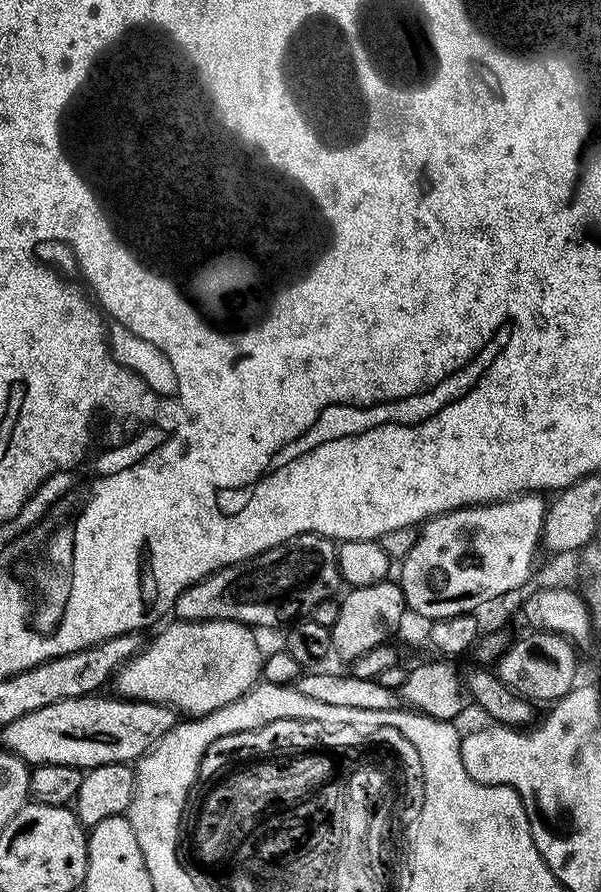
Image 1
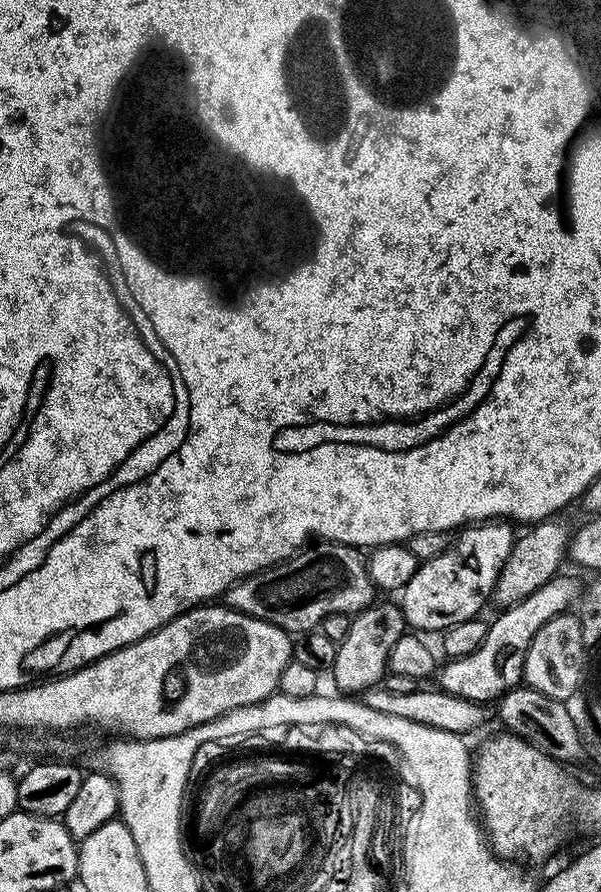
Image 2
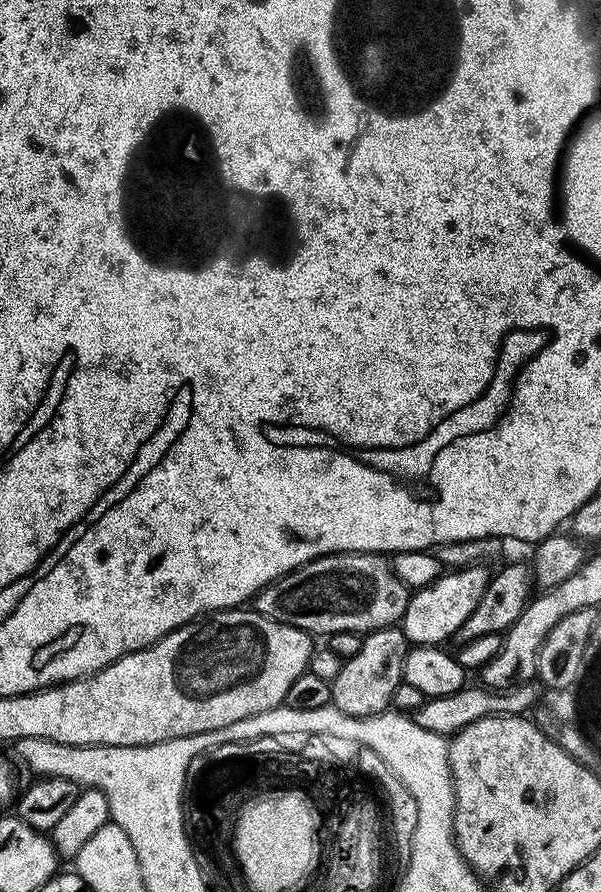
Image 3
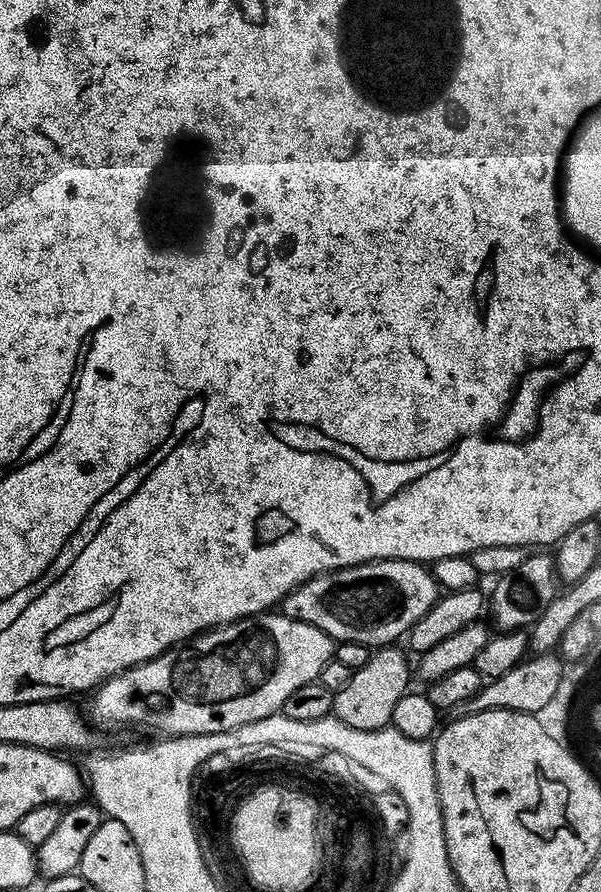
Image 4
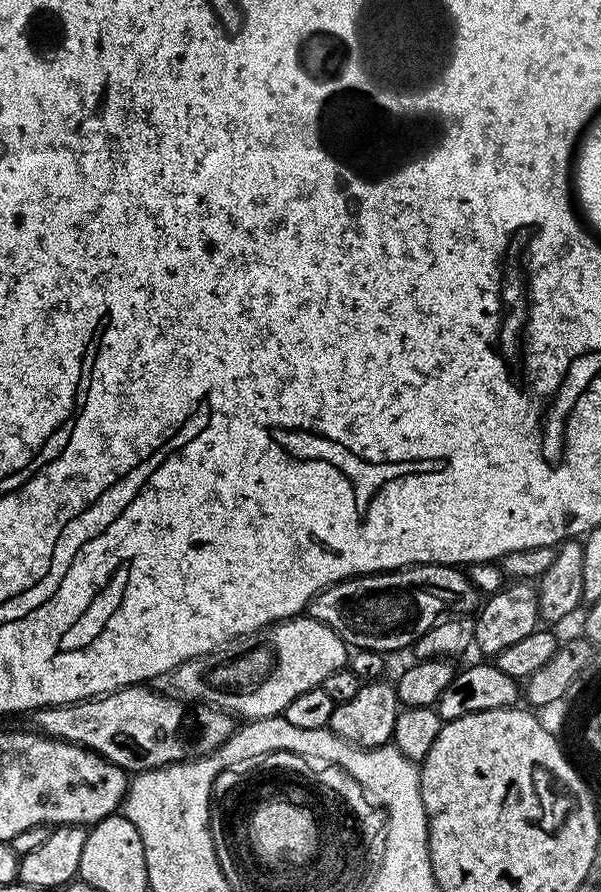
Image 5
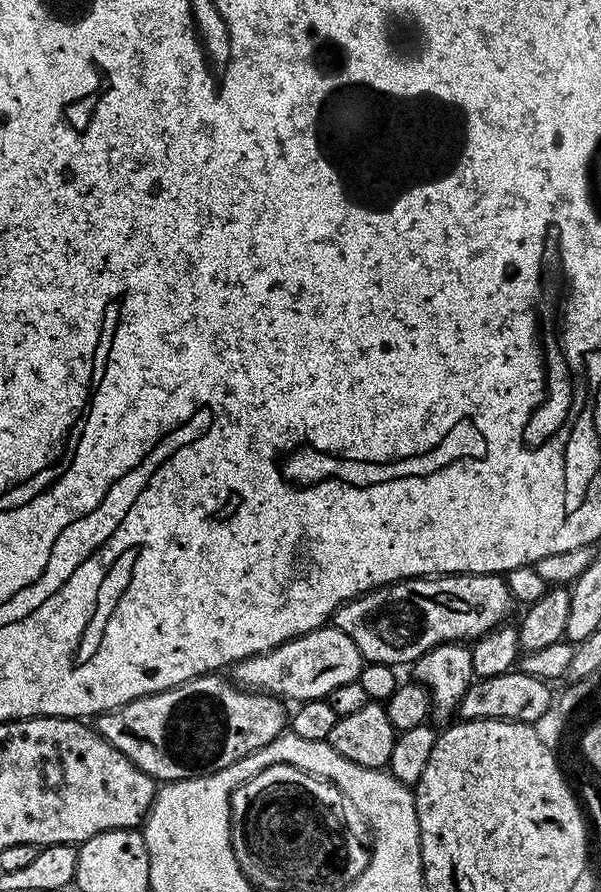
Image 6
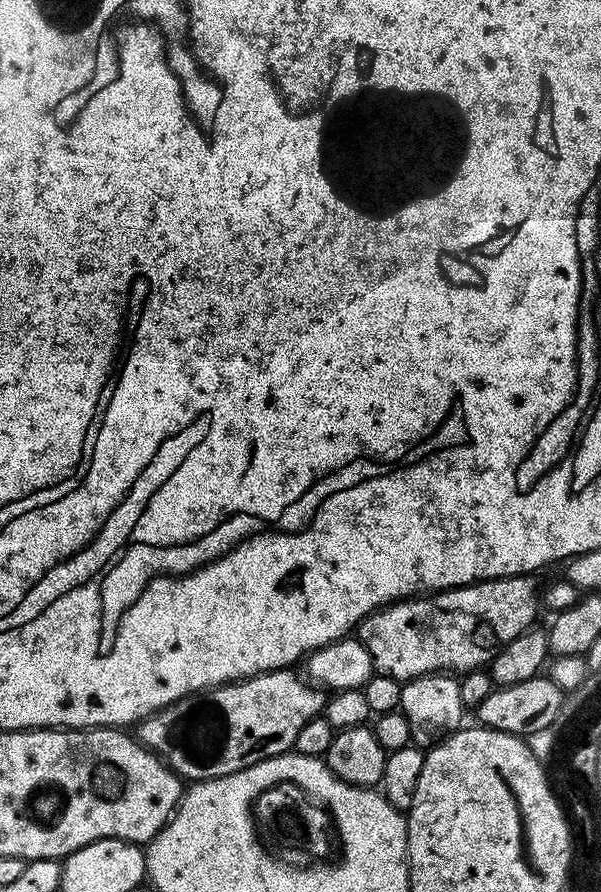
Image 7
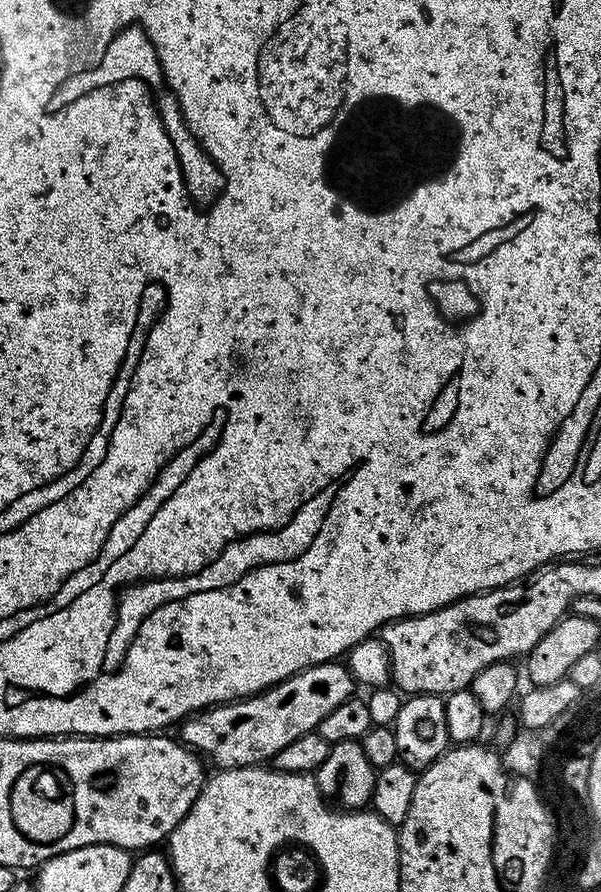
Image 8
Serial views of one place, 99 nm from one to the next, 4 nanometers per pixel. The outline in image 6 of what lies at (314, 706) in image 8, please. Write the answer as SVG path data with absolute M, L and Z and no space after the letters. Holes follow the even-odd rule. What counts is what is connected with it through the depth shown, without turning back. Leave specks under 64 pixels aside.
M220 674L196 676L192 680L182 682L170 690L155 692L137 700L126 702L109 712L102 712L95 717L94 727L101 738L110 742L114 750L126 754L138 770L145 772L157 782L173 780L189 780L206 774L214 774L250 754L266 746L285 731L290 716L284 708L285 701L279 696L269 696L267 692L254 692L240 687L231 679Z

